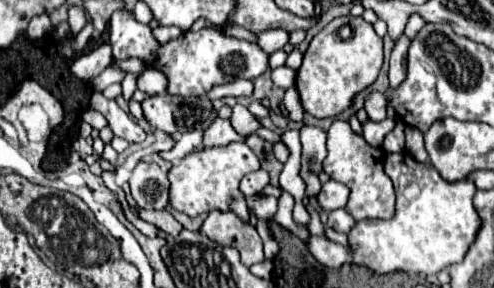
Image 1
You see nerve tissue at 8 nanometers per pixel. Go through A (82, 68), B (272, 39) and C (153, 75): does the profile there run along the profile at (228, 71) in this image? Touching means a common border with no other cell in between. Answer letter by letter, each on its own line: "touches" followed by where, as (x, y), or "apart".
A: touches (111, 50)
B: touches (263, 49)
C: touches (162, 73)

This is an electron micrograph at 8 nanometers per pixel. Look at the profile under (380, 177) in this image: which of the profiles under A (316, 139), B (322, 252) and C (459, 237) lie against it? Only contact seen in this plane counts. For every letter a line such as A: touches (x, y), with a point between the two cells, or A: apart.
A: touches (326, 149)
B: apart
C: touches (395, 196)

